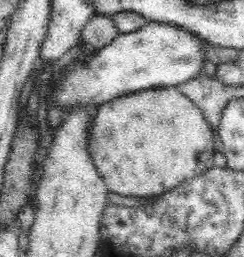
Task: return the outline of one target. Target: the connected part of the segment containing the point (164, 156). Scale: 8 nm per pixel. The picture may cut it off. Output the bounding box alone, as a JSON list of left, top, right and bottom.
[88,87,218,197]

